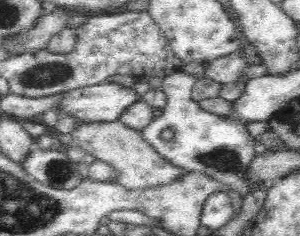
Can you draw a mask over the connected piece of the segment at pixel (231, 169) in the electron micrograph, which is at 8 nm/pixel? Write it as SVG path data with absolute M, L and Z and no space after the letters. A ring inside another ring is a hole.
M179 73L168 75L163 79L163 91L166 104L163 113L154 117L151 123L141 129L143 140L151 144L160 157L174 167L187 172L195 171L205 174L213 180L227 185L232 191L245 197L253 189L263 187L263 183L247 180L247 169L255 159L254 138L239 120L229 119L207 112L200 103L191 101L193 79L181 77Z

